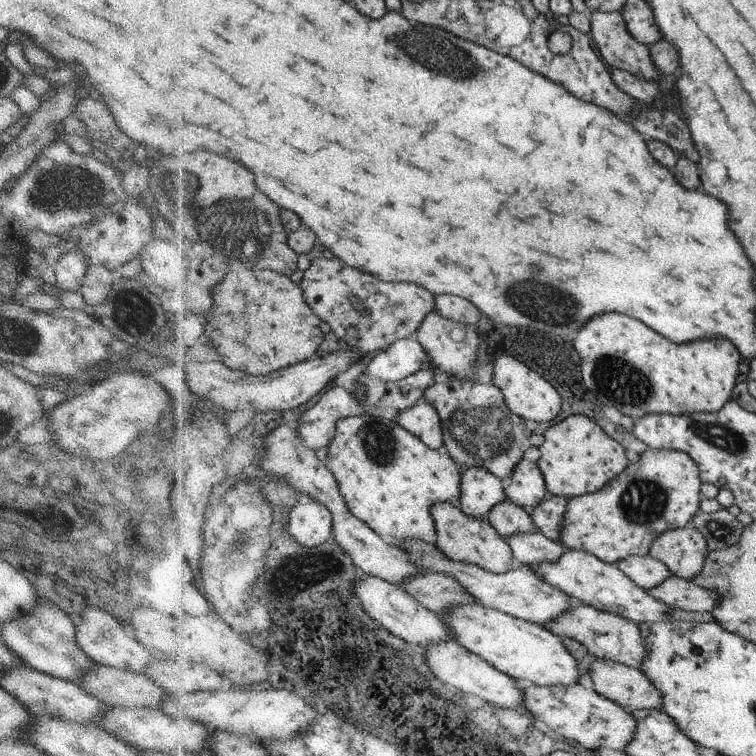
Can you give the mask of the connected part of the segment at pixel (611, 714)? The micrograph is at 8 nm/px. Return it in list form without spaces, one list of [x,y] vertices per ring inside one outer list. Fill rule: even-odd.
[[[523,684],[525,708],[533,716],[532,720],[544,722],[554,732],[568,740],[574,740],[590,751],[598,748],[610,748],[614,751],[624,751],[635,738],[637,721],[632,712],[624,709],[615,701],[588,690],[582,684],[566,687],[534,687],[532,684]]]

